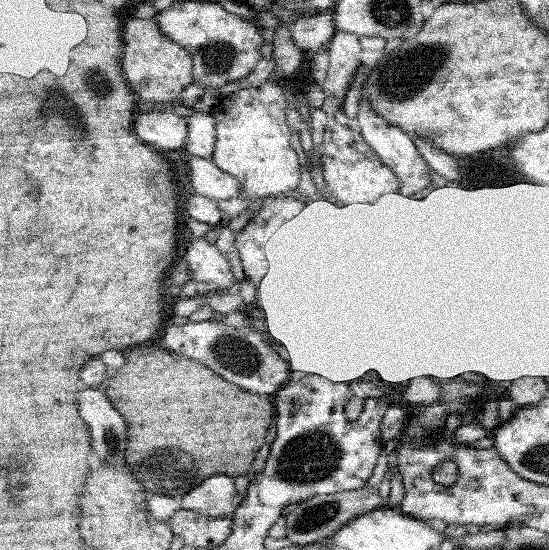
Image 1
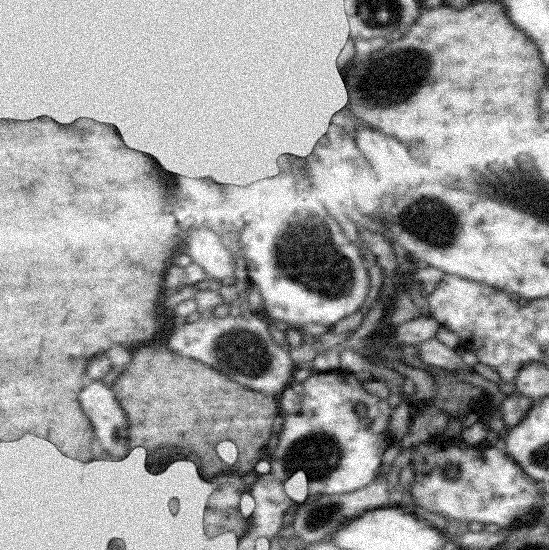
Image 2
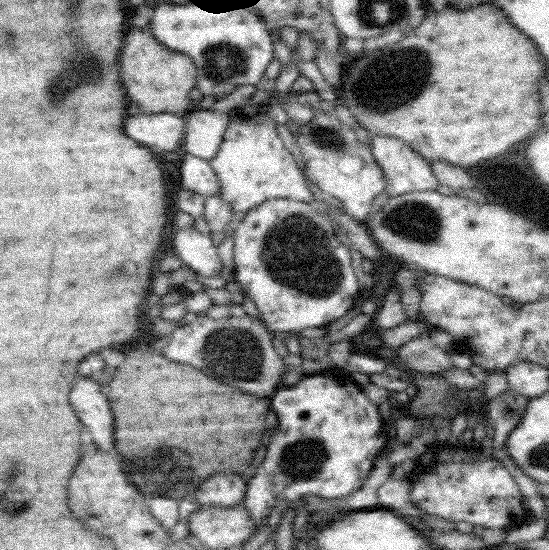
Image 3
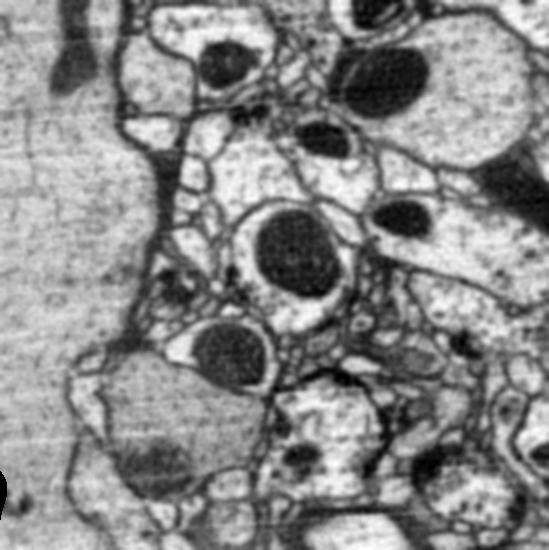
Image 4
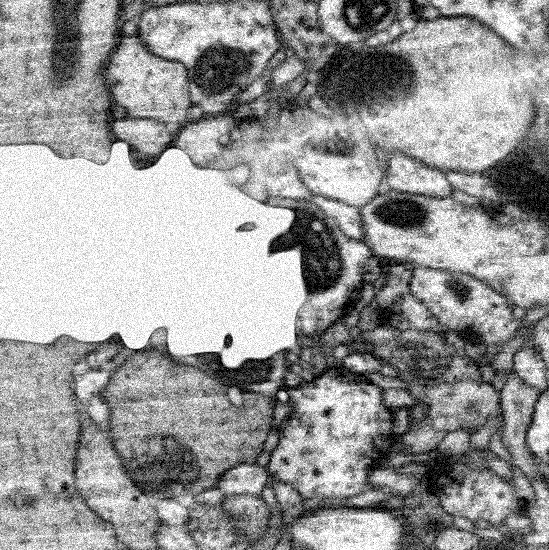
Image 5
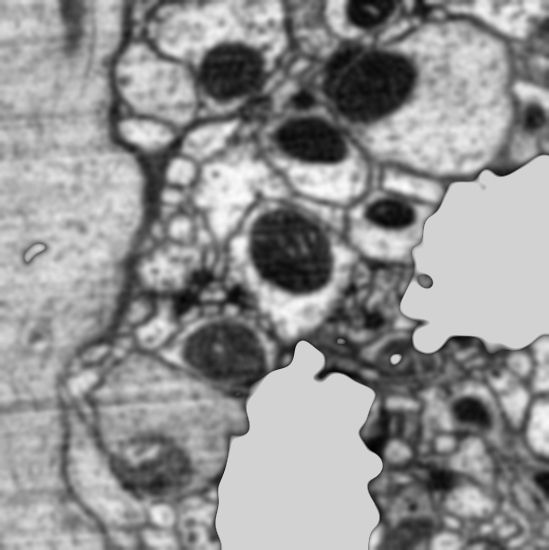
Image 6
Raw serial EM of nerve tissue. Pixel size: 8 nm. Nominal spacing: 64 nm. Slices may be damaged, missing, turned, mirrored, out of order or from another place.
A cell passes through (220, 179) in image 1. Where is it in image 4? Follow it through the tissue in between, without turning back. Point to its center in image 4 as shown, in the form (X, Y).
(194, 174)

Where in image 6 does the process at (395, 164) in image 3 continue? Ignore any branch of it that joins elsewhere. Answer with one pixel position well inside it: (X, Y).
(427, 190)

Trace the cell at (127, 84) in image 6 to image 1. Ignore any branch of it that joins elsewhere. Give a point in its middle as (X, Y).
(159, 69)

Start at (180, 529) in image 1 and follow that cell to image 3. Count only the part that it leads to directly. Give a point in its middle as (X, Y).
(218, 528)

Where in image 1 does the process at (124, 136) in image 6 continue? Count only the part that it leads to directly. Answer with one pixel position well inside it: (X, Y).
(164, 130)

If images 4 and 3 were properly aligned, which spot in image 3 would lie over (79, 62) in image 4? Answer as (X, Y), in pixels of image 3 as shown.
(79, 62)

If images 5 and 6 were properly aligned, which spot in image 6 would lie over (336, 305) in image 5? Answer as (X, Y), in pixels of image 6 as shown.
(328, 307)

